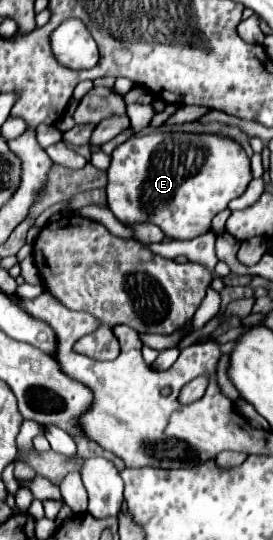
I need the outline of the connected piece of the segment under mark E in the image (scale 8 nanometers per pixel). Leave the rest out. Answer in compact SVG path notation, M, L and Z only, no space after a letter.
M160 131L134 137L114 149L112 163L108 169L106 193L108 193L108 207L118 217L118 221L122 223L148 221L158 225L170 239L190 241L198 235L208 233L214 215L224 211L232 199L240 197L250 181L252 181L250 157L230 137L222 137L218 133Z

